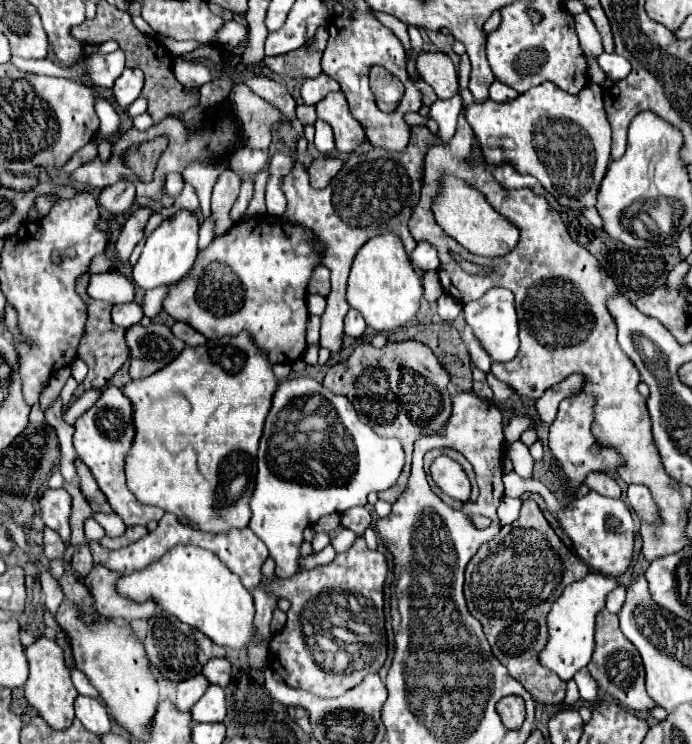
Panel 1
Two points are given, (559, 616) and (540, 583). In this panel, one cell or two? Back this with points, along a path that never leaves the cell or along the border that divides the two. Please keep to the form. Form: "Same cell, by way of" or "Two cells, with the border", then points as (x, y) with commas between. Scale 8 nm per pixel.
Two cells, with the border (541, 651), (546, 645), (549, 636), (547, 617), (553, 603), (556, 602), (568, 586), (584, 579)

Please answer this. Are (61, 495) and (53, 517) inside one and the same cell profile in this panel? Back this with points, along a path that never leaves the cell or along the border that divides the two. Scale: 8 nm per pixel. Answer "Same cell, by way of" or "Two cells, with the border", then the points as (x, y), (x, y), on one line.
Same cell, by way of (61, 512)

